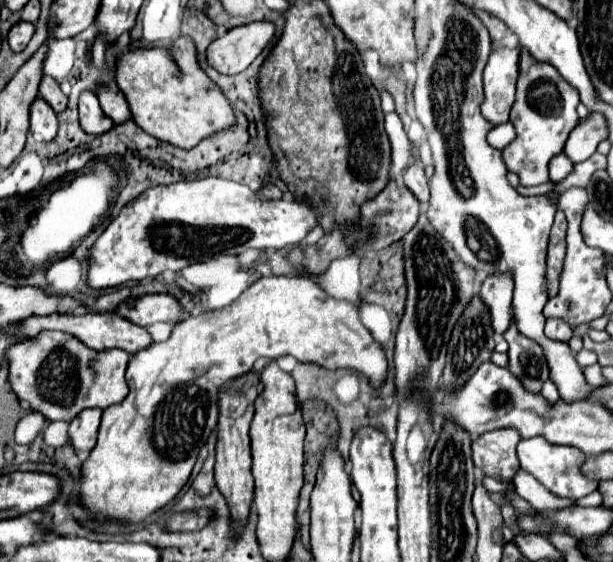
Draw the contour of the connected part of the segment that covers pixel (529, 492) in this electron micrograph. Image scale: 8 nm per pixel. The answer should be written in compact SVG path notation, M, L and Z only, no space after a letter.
M524 469L514 479L516 493L526 499L534 509L562 509L568 505L574 505L572 499L558 499L558 495L552 495L542 483L538 483L532 475L524 473Z

